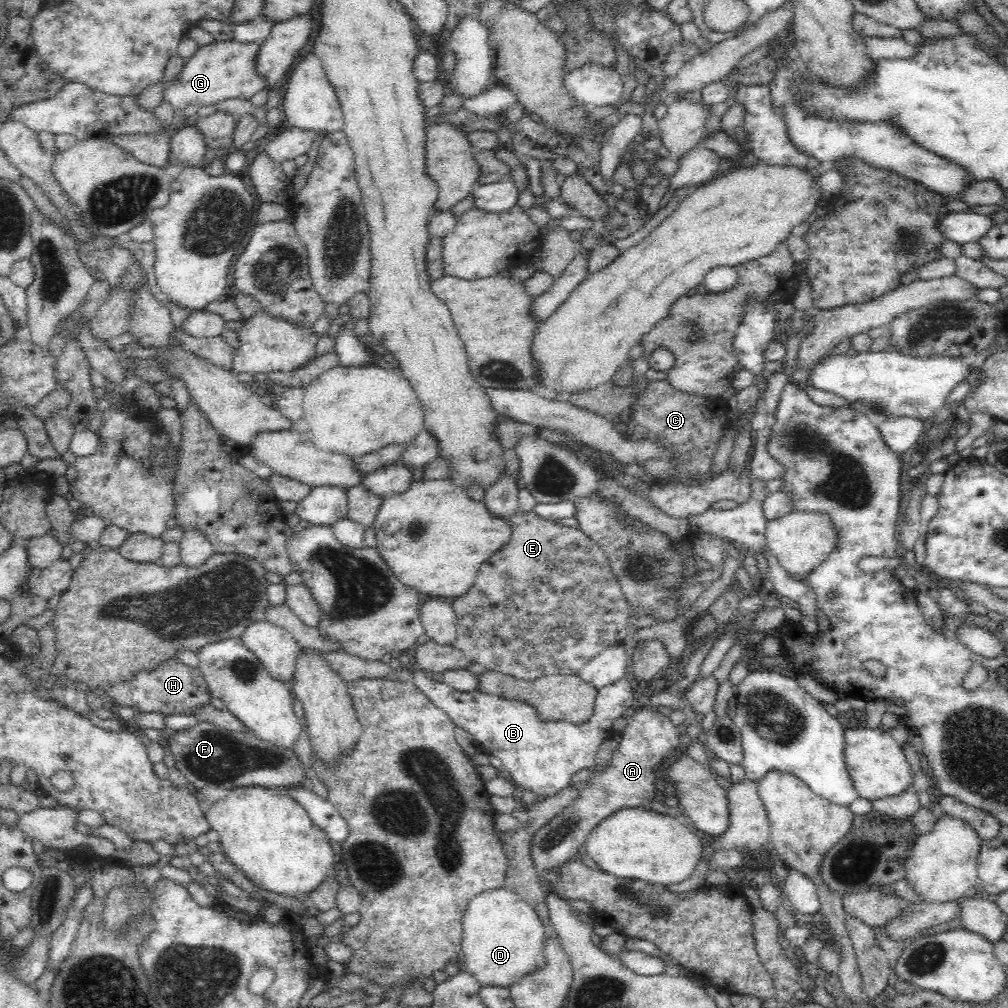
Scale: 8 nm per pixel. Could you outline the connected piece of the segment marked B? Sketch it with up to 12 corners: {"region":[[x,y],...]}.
{"region":[[624,642],[577,675],[598,695],[580,724],[542,722],[525,702],[413,683],[546,799],[570,785],[632,705]]}

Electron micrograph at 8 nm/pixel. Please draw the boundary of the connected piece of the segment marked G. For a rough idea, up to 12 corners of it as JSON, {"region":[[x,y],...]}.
{"region":[[259,44],[200,46],[165,82],[174,111],[250,99]]}

